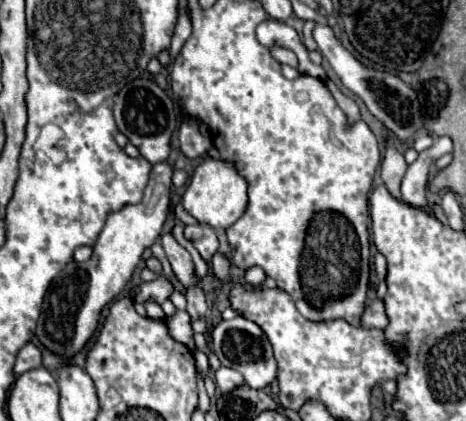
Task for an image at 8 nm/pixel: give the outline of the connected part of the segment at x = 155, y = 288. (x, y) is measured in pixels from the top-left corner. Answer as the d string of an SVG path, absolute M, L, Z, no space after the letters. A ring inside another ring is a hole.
M160 275L158 279L140 285L138 297L134 297L134 301L138 299L138 303L144 303L144 301L152 301L154 299L156 303L164 303L166 299L170 299L172 291L174 291L172 281L168 277L164 277L164 275Z

